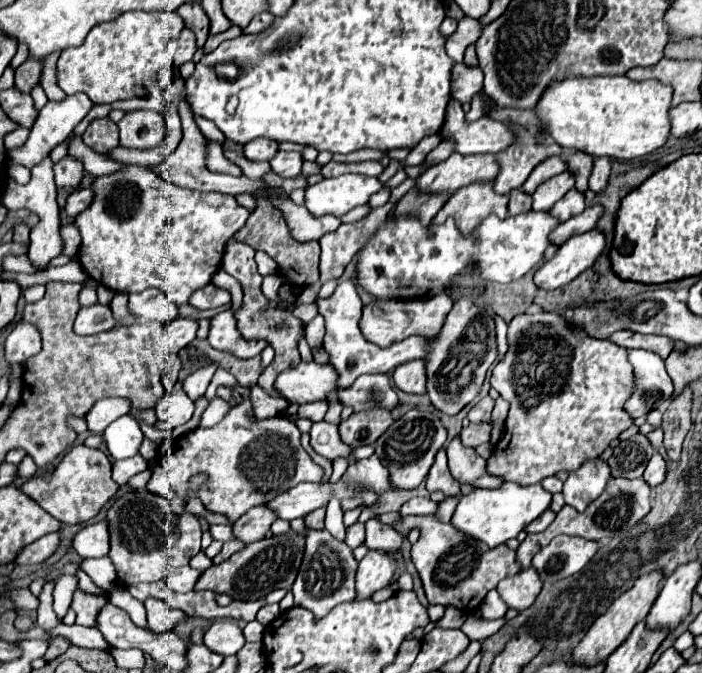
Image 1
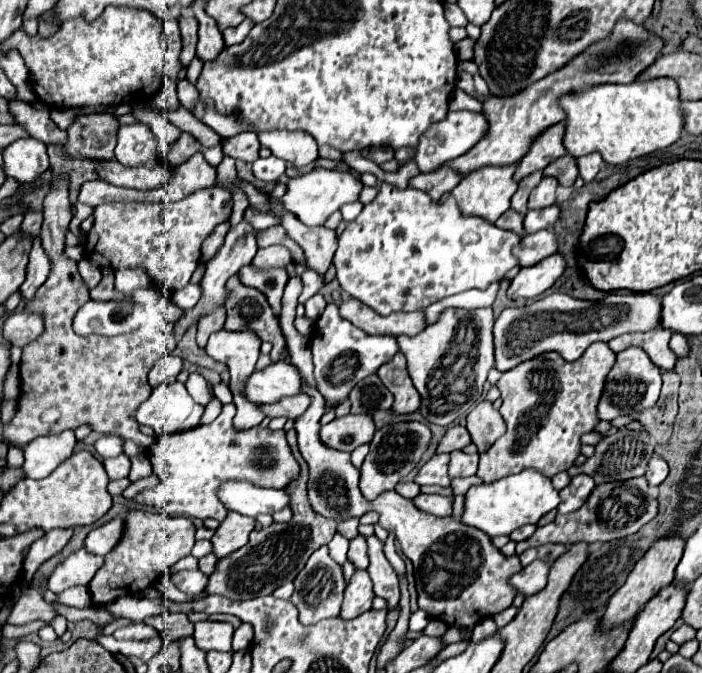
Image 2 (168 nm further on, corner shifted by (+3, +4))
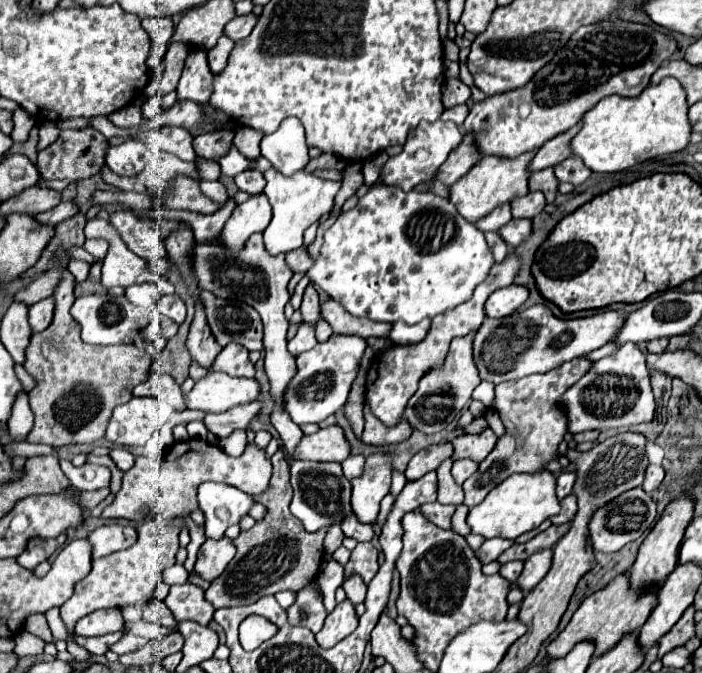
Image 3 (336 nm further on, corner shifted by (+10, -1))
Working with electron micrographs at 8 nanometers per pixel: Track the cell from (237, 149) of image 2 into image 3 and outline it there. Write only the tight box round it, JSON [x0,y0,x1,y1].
[194,132,234,160]

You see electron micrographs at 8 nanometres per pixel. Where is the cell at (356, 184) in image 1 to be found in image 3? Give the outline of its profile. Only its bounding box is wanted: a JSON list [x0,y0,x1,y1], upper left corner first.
[264,168,342,254]

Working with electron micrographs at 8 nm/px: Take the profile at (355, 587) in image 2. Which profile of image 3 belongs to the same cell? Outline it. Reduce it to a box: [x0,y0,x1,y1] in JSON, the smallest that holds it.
[316,598,358,648]

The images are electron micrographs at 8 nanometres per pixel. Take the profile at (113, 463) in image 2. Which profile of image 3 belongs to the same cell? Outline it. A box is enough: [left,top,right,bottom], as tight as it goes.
[60,460,110,490]

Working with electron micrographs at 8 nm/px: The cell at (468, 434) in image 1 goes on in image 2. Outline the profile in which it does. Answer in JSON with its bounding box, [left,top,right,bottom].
[435,425,471,453]

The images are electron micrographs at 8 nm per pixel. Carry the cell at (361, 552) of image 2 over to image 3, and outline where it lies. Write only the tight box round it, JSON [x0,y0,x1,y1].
[342,576,366,604]

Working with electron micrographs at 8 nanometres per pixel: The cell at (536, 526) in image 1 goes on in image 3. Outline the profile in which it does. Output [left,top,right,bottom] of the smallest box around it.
[476,538,514,564]

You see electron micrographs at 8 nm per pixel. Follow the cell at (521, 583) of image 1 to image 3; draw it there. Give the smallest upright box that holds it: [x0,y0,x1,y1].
[516,550,552,594]

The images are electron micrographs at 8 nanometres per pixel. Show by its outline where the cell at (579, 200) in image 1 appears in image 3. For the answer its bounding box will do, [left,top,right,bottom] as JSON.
[498,218,532,248]

